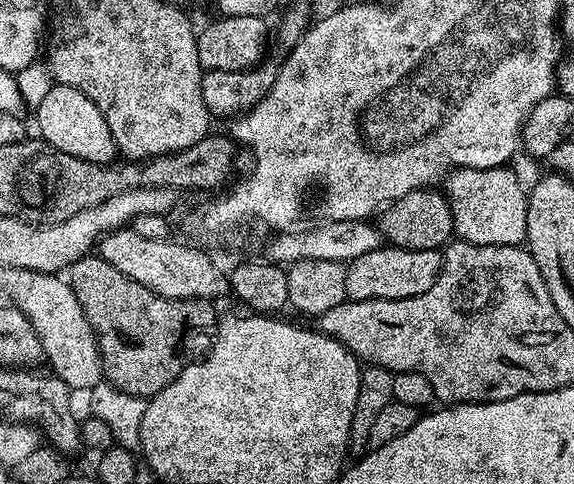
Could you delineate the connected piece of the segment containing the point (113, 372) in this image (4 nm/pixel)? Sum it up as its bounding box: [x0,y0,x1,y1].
[68,254,216,398]

